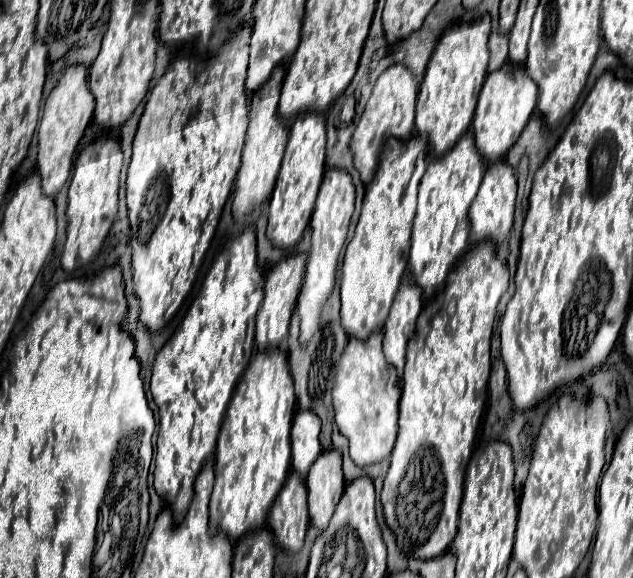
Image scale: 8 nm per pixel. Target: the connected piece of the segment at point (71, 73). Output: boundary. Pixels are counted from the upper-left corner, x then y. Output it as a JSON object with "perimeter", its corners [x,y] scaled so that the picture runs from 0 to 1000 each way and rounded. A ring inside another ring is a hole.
{"perimeter":[[[131,112],[109,116],[100,133],[93,137],[90,151],[81,157],[65,216],[62,216],[62,272],[58,272],[58,289],[65,299],[65,320],[71,337],[84,341],[93,334],[93,327],[106,317],[115,289],[115,272],[122,261],[122,251],[147,202],[150,189],[150,171],[147,161],[137,151],[137,119]]]}

